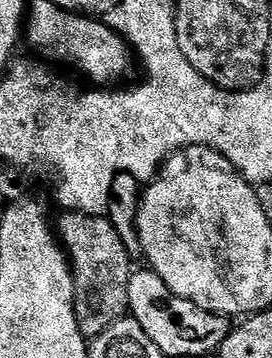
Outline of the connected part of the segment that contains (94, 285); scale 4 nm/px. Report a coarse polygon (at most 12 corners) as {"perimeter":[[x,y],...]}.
{"perimeter":[[69,210],[56,236],[80,334],[127,307],[131,249],[106,216]]}

